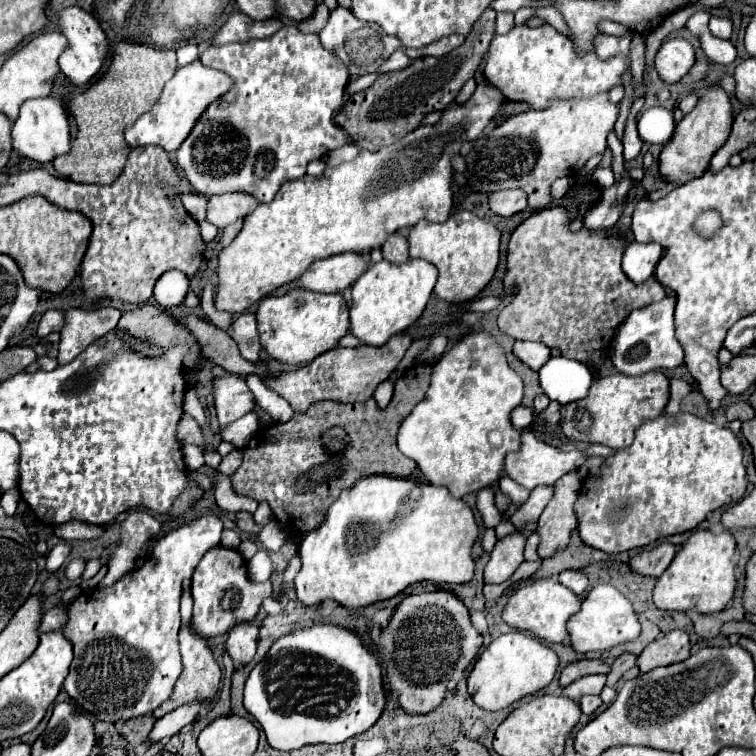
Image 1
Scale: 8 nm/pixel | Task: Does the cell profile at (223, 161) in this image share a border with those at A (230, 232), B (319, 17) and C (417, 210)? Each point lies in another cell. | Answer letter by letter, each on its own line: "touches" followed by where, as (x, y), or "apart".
A: apart
B: touches (306, 32)
C: touches (280, 186)

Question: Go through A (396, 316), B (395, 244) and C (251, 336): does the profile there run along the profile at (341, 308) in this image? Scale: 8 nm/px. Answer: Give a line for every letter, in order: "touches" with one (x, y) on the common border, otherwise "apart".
A: touches (348, 318)
B: apart
C: touches (257, 330)

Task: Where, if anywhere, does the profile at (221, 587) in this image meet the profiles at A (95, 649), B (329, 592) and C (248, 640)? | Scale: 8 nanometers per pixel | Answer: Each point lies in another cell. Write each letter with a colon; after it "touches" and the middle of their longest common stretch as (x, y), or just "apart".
A: touches (201, 558)
B: apart
C: touches (235, 625)

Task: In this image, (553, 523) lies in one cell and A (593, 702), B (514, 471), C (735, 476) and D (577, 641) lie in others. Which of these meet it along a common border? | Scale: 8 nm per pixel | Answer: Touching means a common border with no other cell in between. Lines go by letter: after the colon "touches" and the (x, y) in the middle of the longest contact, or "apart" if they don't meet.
A: apart
B: touches (564, 474)
C: touches (574, 506)
D: apart

